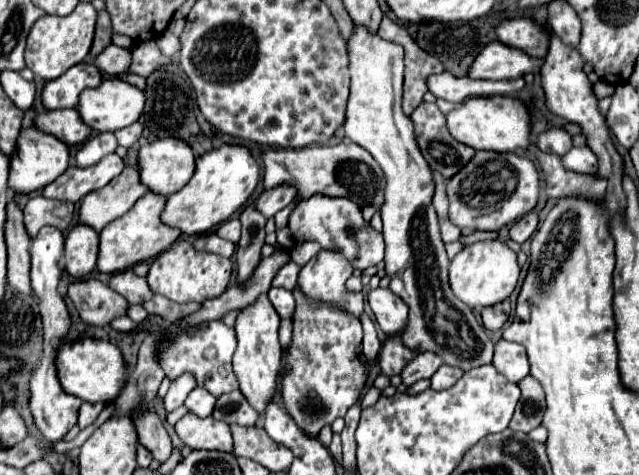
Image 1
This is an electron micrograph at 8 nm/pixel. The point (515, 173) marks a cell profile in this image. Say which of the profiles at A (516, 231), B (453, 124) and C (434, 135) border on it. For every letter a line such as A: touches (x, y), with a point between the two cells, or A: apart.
A: touches (521, 217)
B: touches (498, 151)
C: touches (462, 167)

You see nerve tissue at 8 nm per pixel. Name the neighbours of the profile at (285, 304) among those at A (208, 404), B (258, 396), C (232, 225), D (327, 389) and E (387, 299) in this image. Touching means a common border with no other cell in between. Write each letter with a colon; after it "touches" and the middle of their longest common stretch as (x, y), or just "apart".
A: apart
B: touches (273, 306)
C: apart
D: touches (295, 304)
E: apart

